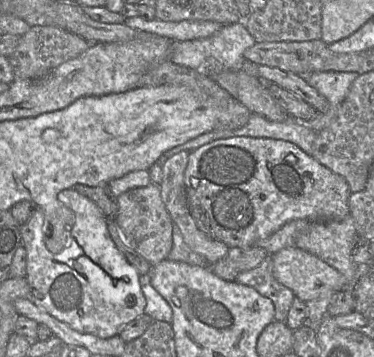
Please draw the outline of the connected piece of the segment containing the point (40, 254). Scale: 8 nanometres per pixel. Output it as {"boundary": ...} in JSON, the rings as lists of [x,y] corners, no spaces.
{"boundary":[[[73,189],[60,191],[57,199],[75,214],[75,223],[71,230],[72,242],[60,252],[52,253],[45,246],[42,231],[44,213],[41,209],[36,208],[30,219],[19,226],[22,245],[27,252],[25,278],[30,287],[28,299],[80,333],[102,339],[111,338],[119,334],[123,326],[144,314],[146,299],[141,290],[140,275],[117,249],[107,228],[108,218],[93,201]]]}

